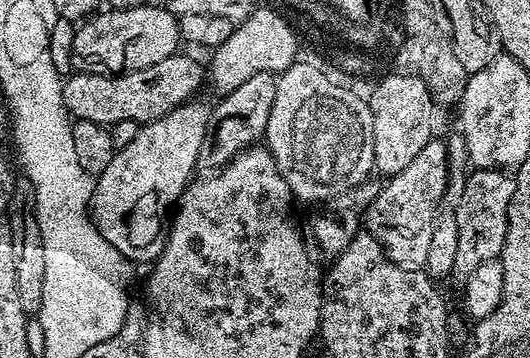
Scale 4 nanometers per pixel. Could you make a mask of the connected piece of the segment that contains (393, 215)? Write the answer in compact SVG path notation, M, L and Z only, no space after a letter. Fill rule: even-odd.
M432 139L427 142L425 148L413 157L412 164L402 170L401 173L390 176L389 185L384 184L378 193L378 196L367 208L364 216L366 230L371 235L377 237L387 256L400 267L409 267L412 269L422 268L428 259L430 238L432 236L433 215L437 209L441 197L444 195L446 183L448 181L448 151L444 140Z

